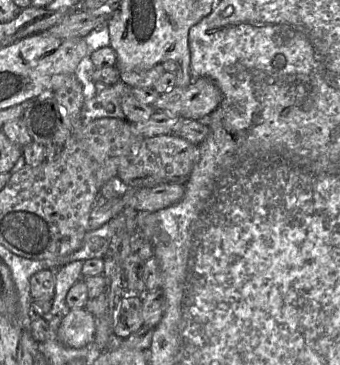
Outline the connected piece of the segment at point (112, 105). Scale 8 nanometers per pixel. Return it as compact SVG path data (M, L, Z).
M121 81L111 86L99 85L96 95L89 100L84 100L81 112L83 124L100 118L124 119L121 98L129 93L130 89Z

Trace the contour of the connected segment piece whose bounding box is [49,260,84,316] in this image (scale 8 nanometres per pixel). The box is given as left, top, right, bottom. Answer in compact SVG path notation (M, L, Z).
M75 260L55 270L55 295L49 311L51 316L61 313L65 316L68 313L70 308L66 305L66 295L76 282L82 280L83 262Z

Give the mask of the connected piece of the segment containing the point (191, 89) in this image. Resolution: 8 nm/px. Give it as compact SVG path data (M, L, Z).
M197 78L188 87L175 86L159 95L152 105L157 112L171 112L183 119L204 120L222 101L216 84L208 78Z

